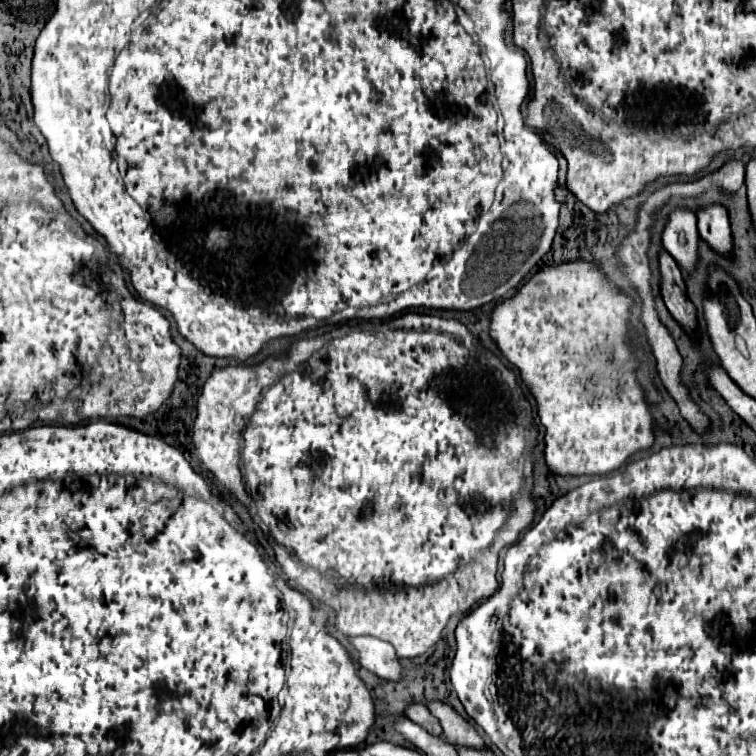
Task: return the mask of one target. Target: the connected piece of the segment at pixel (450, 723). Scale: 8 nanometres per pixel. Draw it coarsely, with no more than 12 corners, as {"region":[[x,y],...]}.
{"region":[[442,702],[428,704],[450,744],[486,748],[482,736]]}

